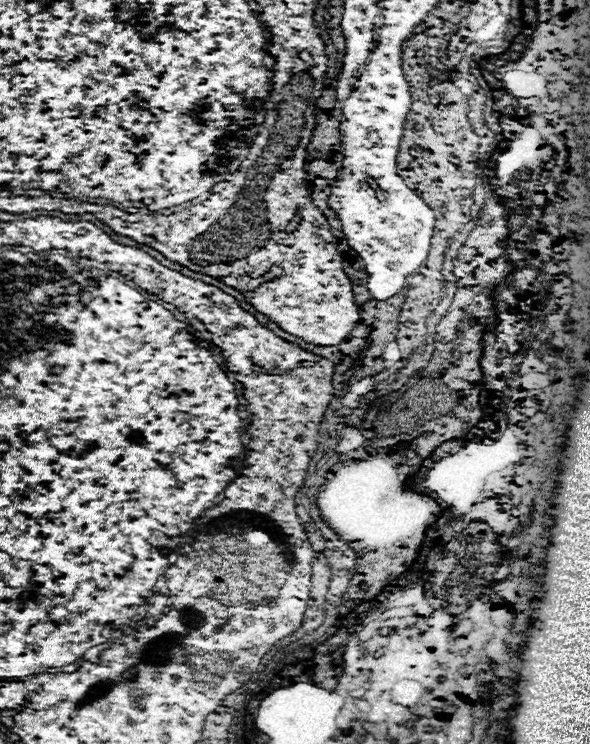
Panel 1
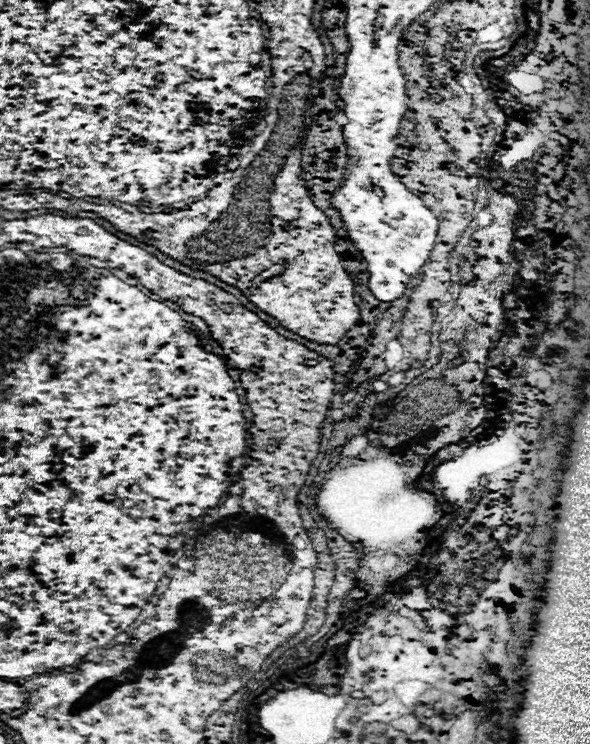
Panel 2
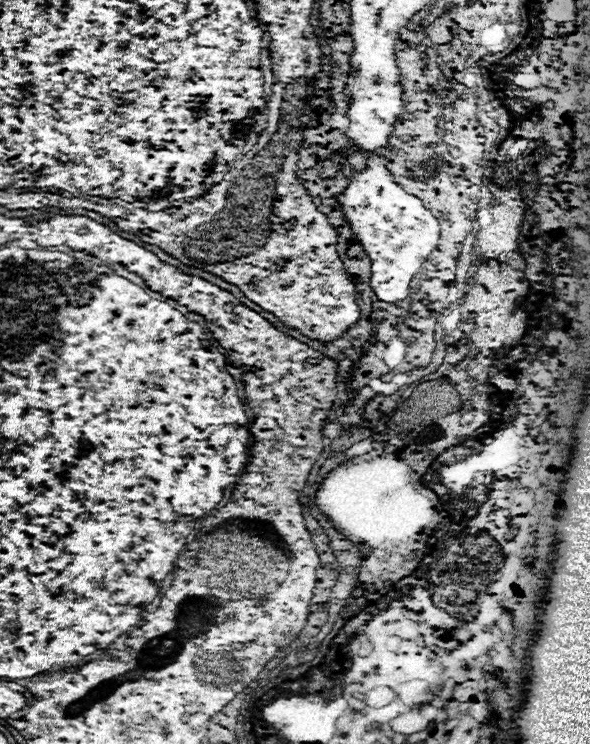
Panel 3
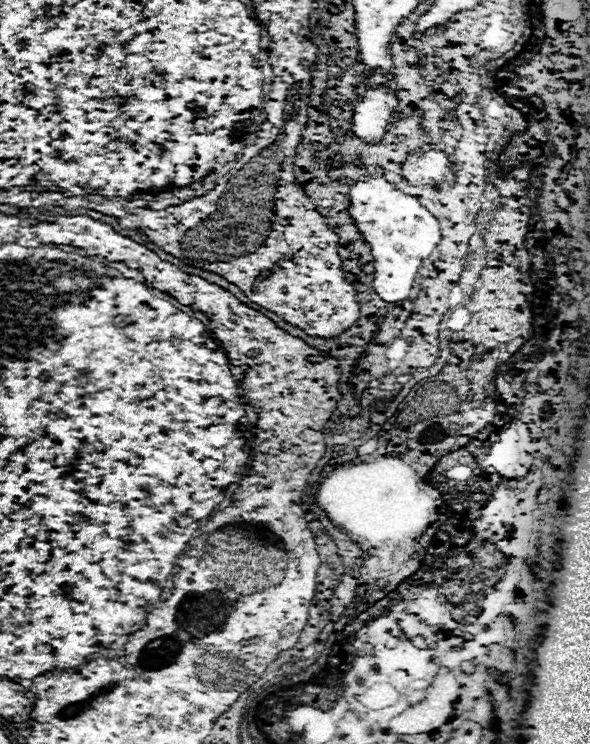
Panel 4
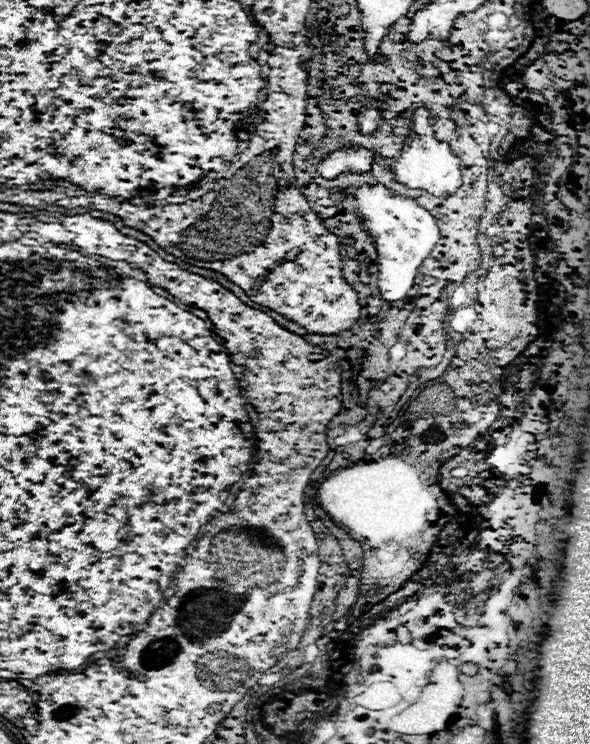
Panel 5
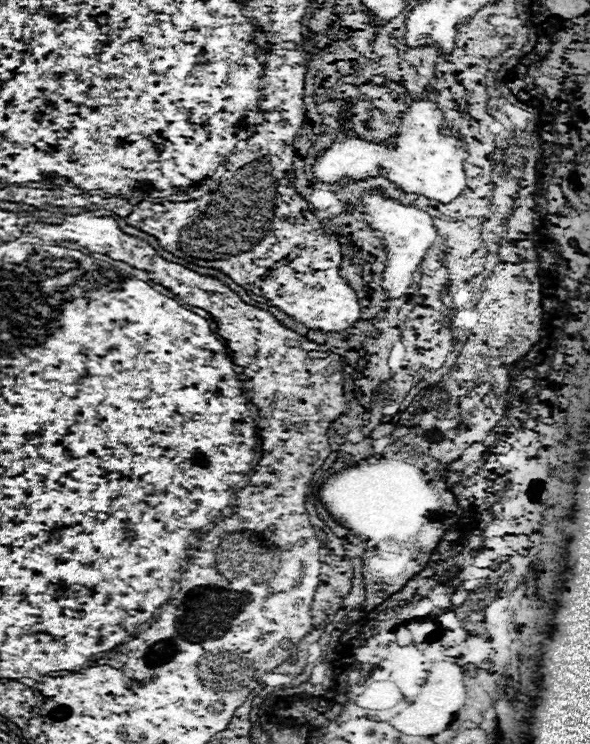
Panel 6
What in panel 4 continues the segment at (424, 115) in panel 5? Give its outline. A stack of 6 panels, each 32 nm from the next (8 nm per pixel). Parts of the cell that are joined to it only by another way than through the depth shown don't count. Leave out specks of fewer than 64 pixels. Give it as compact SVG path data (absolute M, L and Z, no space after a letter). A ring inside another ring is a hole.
M430 150L420 158L410 158L402 168L402 176L412 184L432 184L440 182L442 178L448 178L452 182L454 174L450 172L450 168L452 162L444 156L444 152Z

